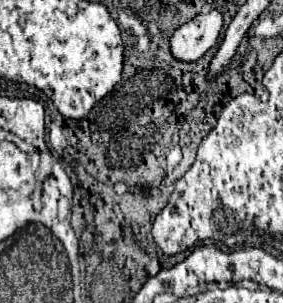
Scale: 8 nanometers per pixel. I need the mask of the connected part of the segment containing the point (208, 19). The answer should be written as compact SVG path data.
M218 10L198 14L172 34L170 52L180 62L196 62L216 44L220 30L222 14Z

